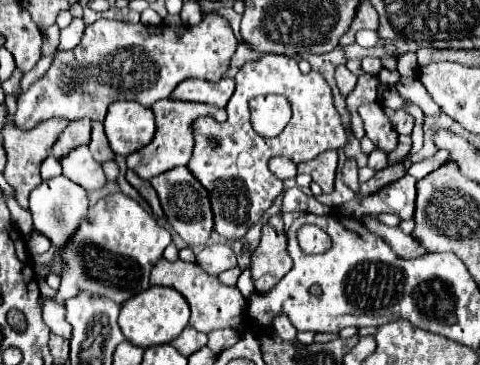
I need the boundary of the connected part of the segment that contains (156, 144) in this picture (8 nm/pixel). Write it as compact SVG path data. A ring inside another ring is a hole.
M162 98L158 100L154 106L152 106L152 112L156 116L156 134L154 134L154 140L136 150L134 154L130 154L126 158L128 162L128 168L134 170L140 178L144 180L150 180L152 176L158 176L170 168L176 168L176 166L186 166L190 156L192 156L192 146L194 146L194 138L192 138L192 122L194 118L200 116L206 116L206 114L212 114L218 122L224 122L226 120L226 112L224 108L216 108L212 104L198 104L198 102L184 102L184 100L176 100L176 98Z

